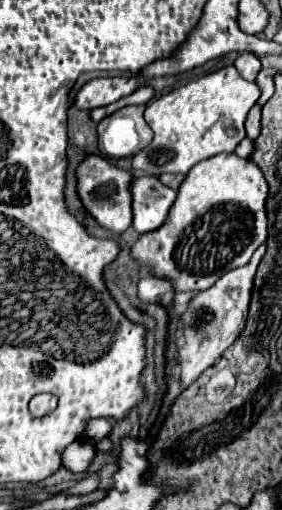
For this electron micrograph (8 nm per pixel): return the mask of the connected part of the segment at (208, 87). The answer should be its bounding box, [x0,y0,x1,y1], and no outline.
[132,66,260,176]

